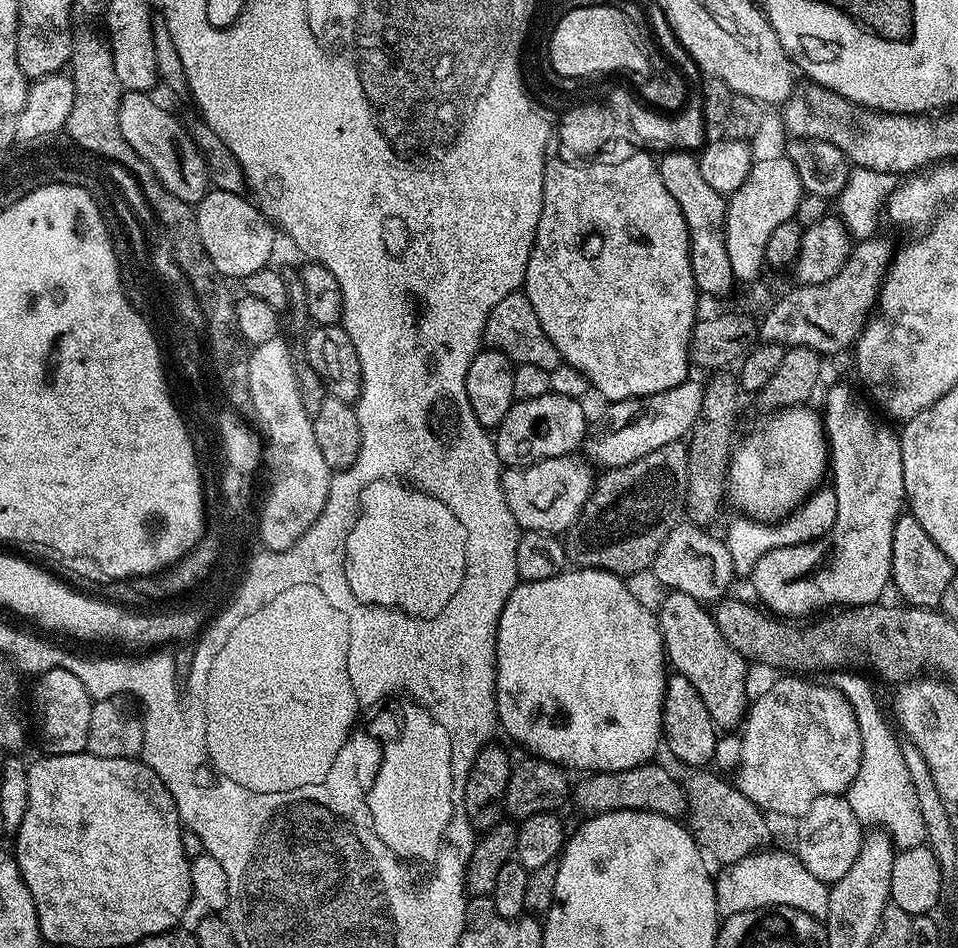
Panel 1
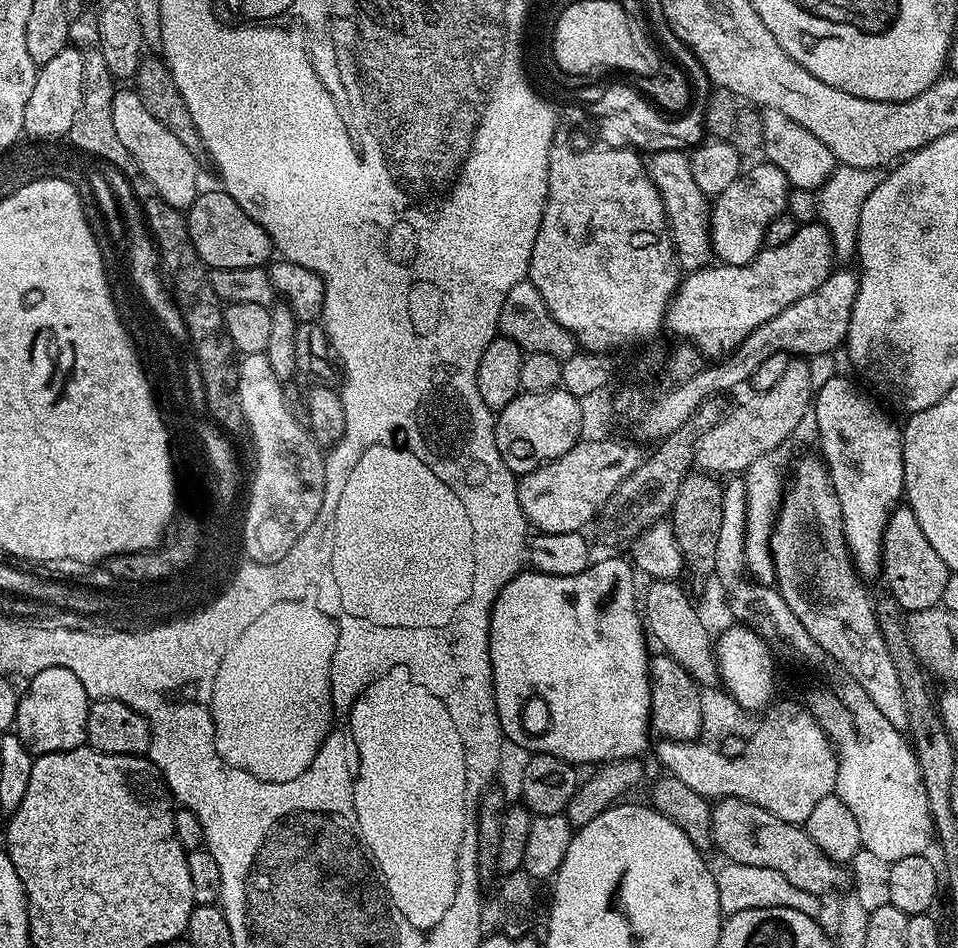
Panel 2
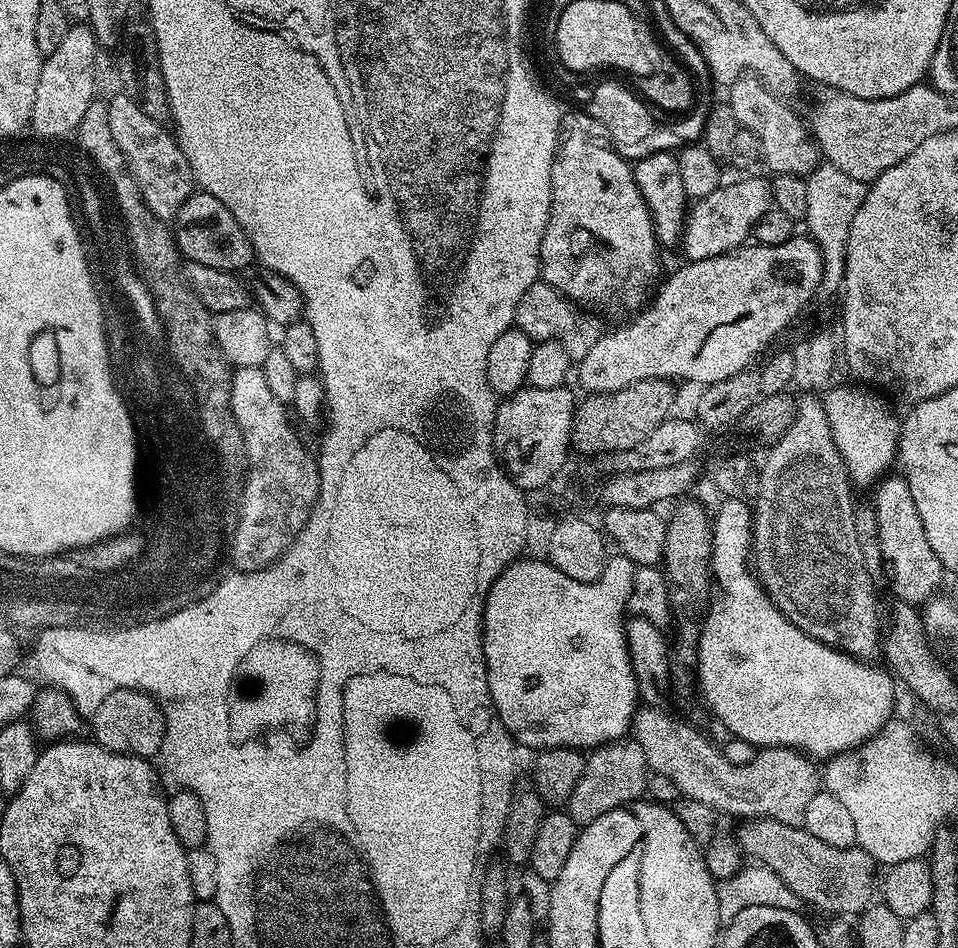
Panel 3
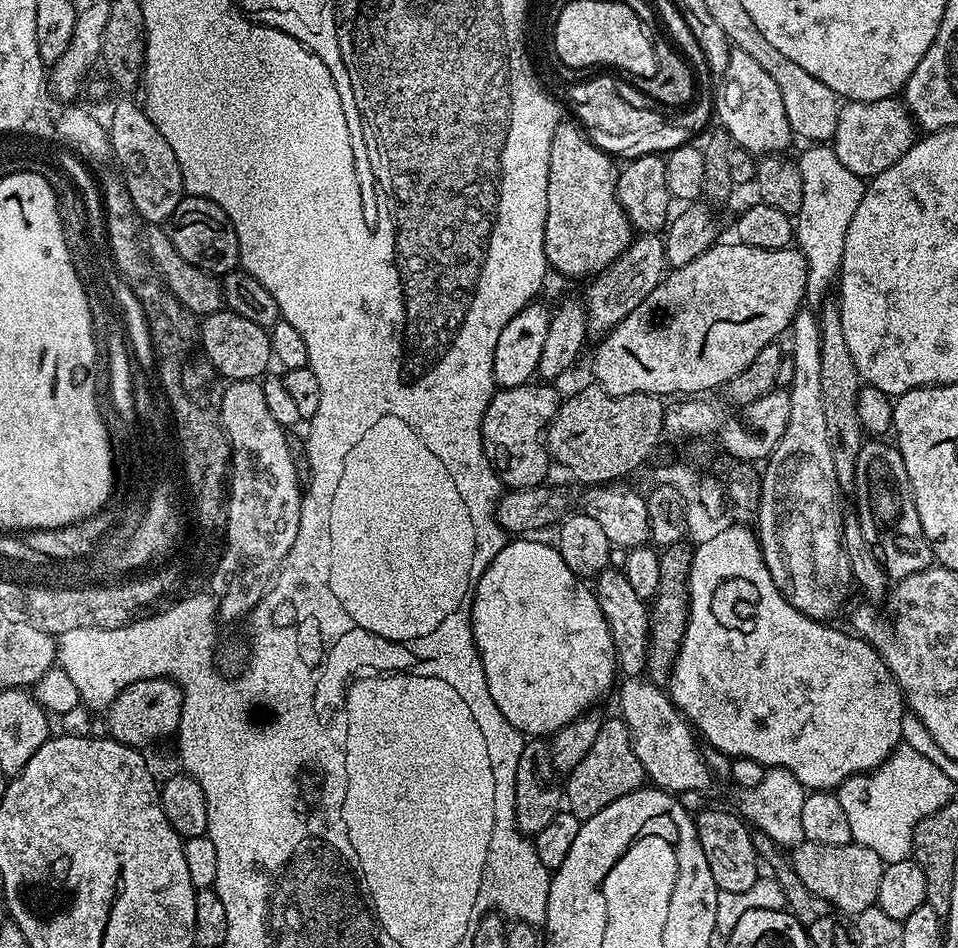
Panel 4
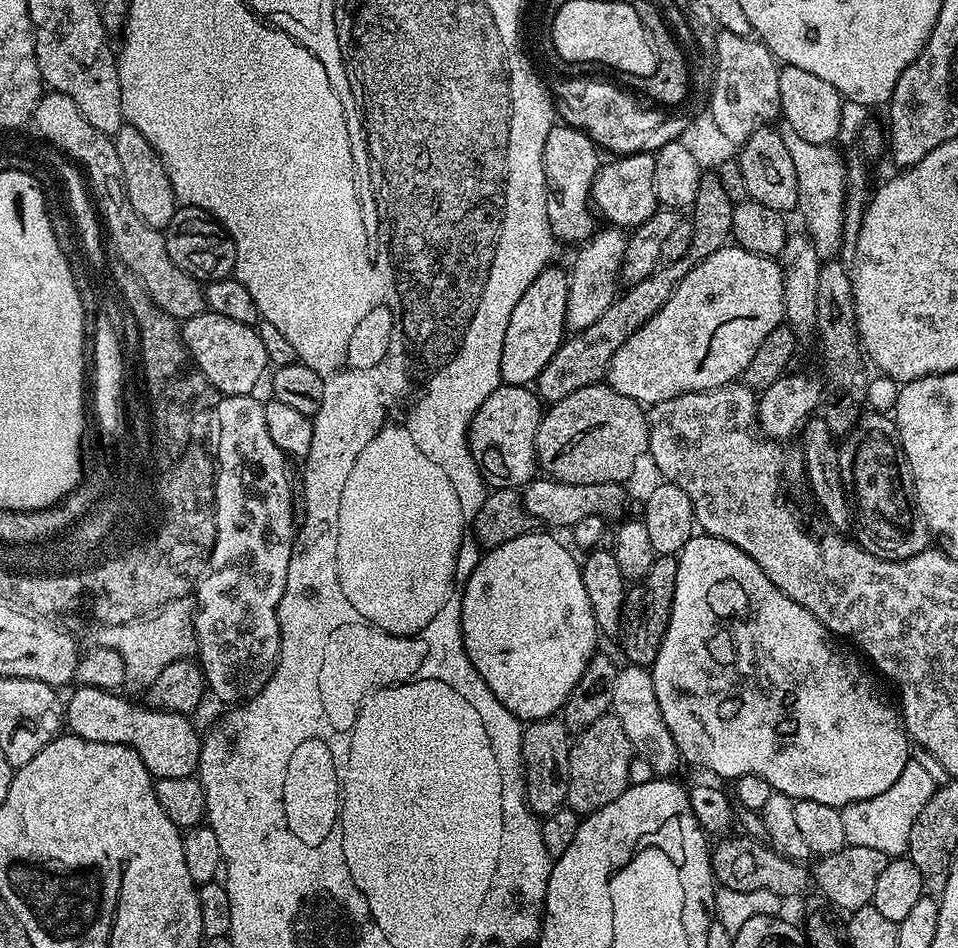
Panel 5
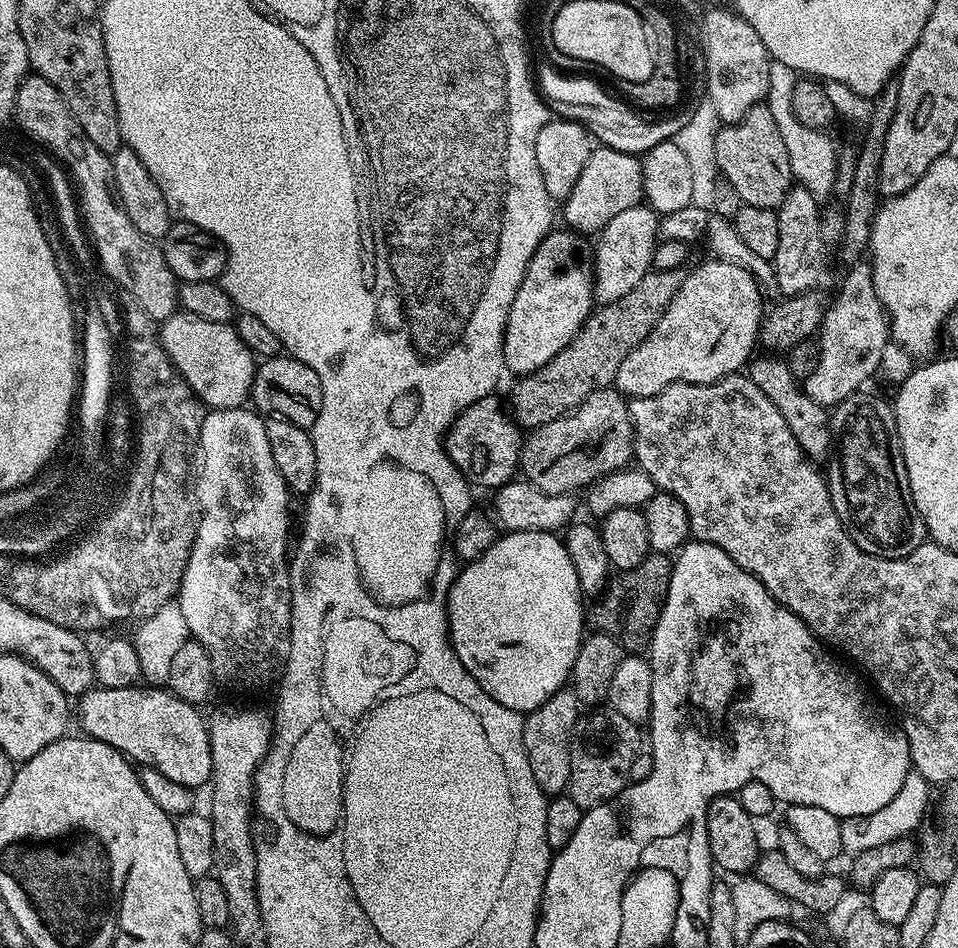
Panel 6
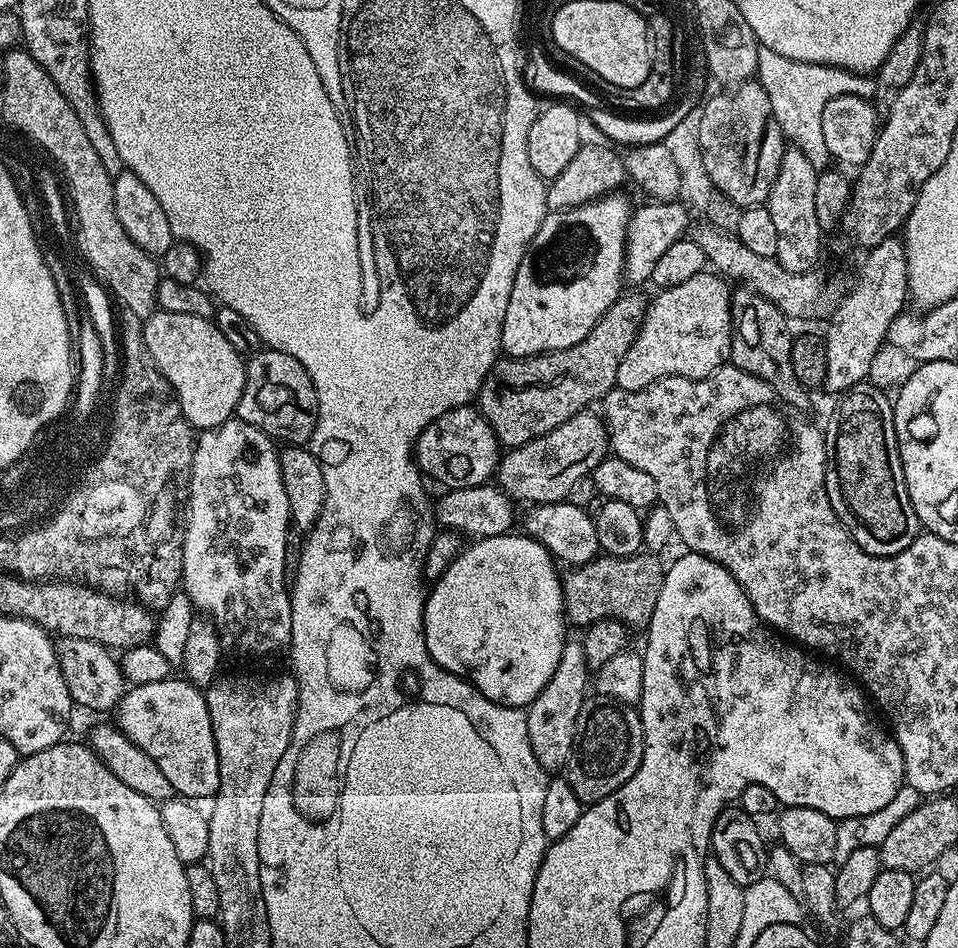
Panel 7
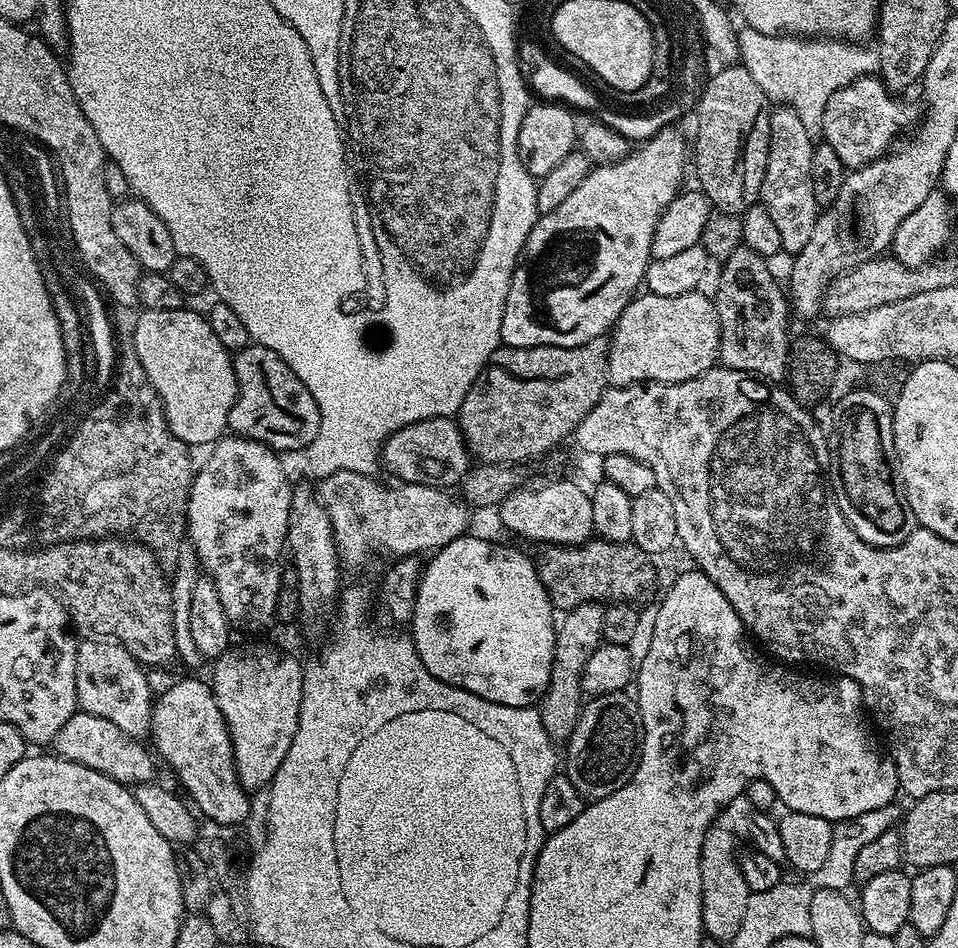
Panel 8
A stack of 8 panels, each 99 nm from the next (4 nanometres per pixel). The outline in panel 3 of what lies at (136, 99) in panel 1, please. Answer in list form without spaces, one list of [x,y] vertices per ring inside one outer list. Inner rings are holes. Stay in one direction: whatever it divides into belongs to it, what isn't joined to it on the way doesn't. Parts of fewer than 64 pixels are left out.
[[[117,94],[113,100],[107,101],[110,118],[110,134],[114,134],[114,142],[118,142],[118,150],[126,154],[128,169],[134,174],[138,186],[142,190],[142,198],[152,213],[165,222],[175,221],[182,202],[192,195],[194,181],[188,159],[180,149],[180,141],[171,131],[164,129],[161,121],[150,118],[142,106],[131,96]]]

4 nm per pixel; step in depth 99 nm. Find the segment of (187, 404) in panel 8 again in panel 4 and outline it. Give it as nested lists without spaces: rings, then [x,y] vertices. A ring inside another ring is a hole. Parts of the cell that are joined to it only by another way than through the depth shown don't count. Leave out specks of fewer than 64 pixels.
[[[221,310],[203,317],[199,331],[199,347],[203,355],[225,381],[259,381],[269,371],[268,363],[271,365],[274,360],[272,343],[268,337],[269,329],[258,326],[258,322],[250,322],[250,318]]]

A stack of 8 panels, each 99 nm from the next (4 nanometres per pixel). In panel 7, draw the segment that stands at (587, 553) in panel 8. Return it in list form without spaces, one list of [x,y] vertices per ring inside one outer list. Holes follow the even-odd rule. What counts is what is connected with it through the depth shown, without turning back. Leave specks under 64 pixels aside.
[[[601,554],[590,562],[565,571],[562,576],[562,583],[564,585],[564,613],[567,619],[571,621],[571,623],[573,620],[574,623],[580,624],[579,626],[587,626],[599,620],[617,620],[625,624],[629,630],[636,630],[636,628],[640,628],[640,630],[647,629],[650,618],[654,614],[654,606],[658,606],[658,594],[662,594],[662,582],[664,581],[666,571],[665,561],[662,562],[659,558],[661,557],[656,554],[637,554],[635,556],[609,556],[607,554]]]

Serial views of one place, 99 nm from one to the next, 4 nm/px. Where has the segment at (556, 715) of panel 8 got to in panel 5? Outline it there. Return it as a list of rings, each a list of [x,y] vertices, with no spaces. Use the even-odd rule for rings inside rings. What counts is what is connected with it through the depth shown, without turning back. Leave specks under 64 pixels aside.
[[[549,718],[547,720],[531,721],[523,729],[520,738],[520,756],[524,759],[524,796],[528,799],[528,809],[543,818],[552,812],[565,807],[568,798],[568,750],[570,747],[570,733],[563,719]]]

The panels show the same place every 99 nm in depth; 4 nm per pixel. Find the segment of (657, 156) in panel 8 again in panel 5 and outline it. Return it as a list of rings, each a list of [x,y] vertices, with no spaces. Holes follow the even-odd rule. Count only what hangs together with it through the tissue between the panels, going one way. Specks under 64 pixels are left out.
[[[549,266],[530,282],[526,294],[518,298],[510,326],[506,326],[506,342],[502,342],[501,381],[505,384],[531,385],[538,374],[554,358],[566,339],[566,302],[568,301],[568,272]]]

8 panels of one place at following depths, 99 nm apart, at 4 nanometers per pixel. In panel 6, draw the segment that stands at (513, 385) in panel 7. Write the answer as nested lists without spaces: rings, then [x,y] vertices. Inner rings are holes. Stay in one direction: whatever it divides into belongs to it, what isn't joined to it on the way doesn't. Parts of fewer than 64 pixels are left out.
[[[684,268],[661,272],[649,270],[646,278],[642,278],[642,282],[638,282],[638,286],[634,286],[634,290],[629,290],[623,298],[618,298],[618,302],[599,305],[585,320],[578,334],[574,334],[572,341],[562,346],[562,350],[558,350],[558,354],[554,354],[554,358],[550,358],[546,366],[527,372],[525,376],[515,381],[517,384],[512,388],[512,408],[510,404],[512,419],[520,425],[521,429],[531,430],[546,422],[554,422],[554,418],[566,415],[571,408],[577,408],[586,397],[594,394],[594,390],[613,387],[616,383],[618,366],[622,366],[622,362],[626,362],[626,354],[637,348],[650,334],[650,330],[658,326],[662,314],[666,314],[670,302],[674,302],[674,294],[678,294],[685,275]]]

